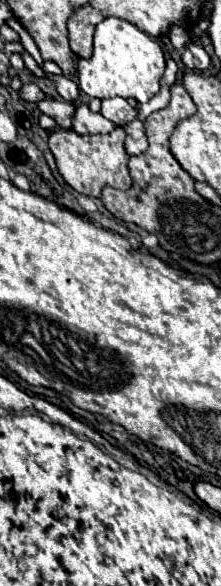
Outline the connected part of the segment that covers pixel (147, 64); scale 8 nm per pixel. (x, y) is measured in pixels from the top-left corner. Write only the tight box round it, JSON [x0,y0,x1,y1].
[78,18,166,102]

